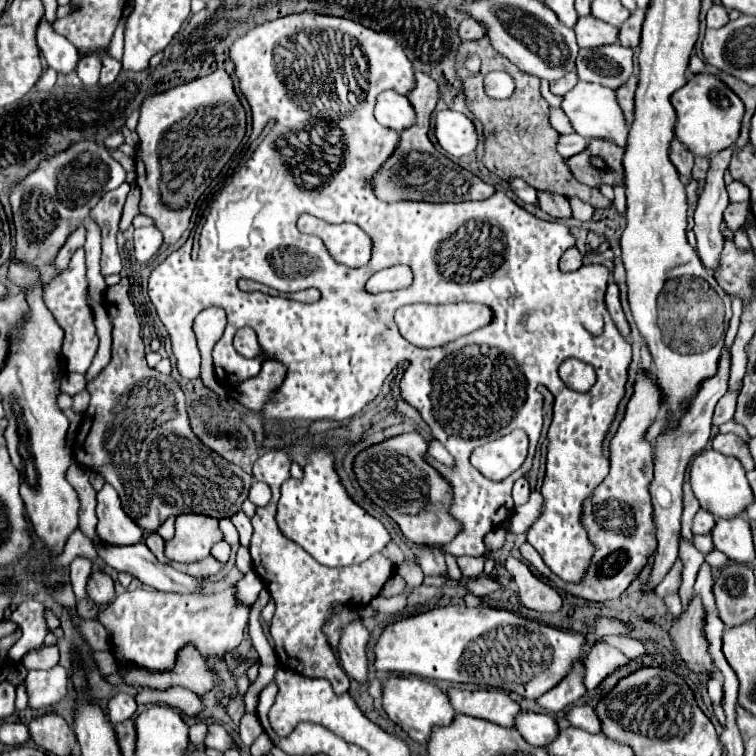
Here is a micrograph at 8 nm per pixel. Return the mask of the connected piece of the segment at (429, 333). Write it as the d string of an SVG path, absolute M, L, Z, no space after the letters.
M460 302L460 304L410 304L396 310L396 324L400 328L400 334L420 346L420 348L434 348L444 346L464 334L470 334L492 320L492 312L484 304L476 302Z

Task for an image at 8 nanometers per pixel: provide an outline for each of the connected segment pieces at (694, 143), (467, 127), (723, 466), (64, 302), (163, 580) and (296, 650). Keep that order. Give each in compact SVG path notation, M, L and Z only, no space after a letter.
M706 72L690 76L688 82L672 94L670 102L676 110L674 136L690 152L694 152L698 156L710 156L712 152L730 148L736 142L736 138L740 134L742 116L744 116L744 104L718 76L706 74Z
M442 110L436 114L436 138L444 152L462 158L476 150L478 134L474 122L454 110Z
M712 448L702 450L692 466L690 466L690 484L696 494L696 500L700 502L700 508L710 512L714 518L734 518L744 514L744 508L752 504L752 488L746 480L746 472L734 456L724 456Z
M78 248L70 260L68 270L64 270L62 274L58 274L56 278L52 278L46 288L44 288L44 302L50 308L50 312L54 314L54 318L60 322L60 326L64 328L64 358L66 358L66 368L70 372L86 372L92 364L92 358L98 350L98 334L94 328L94 318L92 318L92 310L86 304L86 288L88 288L88 280L86 280L86 262L84 262L84 248Z
M96 536L94 540L94 548L98 552L98 558L104 560L108 566L112 566L114 570L118 572L128 572L132 574L134 578L138 578L140 582L144 582L146 586L152 586L156 590L162 590L162 592L178 592L178 594L192 594L198 590L200 586L200 580L188 576L188 574L182 574L178 570L174 570L172 566L168 564L160 564L156 560L156 556L148 550L148 546L144 542L138 542L138 544L130 544L130 546L124 546L124 548L116 548L116 546L110 546L110 544L104 544L100 542L100 538Z
M268 450L254 464L252 476L272 488L272 500L268 502L268 506L258 508L256 516L252 518L252 566L260 574L272 600L276 602L276 614L272 618L270 634L274 638L274 650L280 664L308 678L326 678L330 680L336 694L344 694L348 692L350 680L340 668L334 650L330 648L324 626L332 618L336 606L354 608L370 604L370 600L380 594L382 586L394 574L394 564L384 554L376 554L356 566L328 568L318 564L304 548L282 536L276 524L276 502L280 498L280 486L290 478L290 464L292 460L284 450Z

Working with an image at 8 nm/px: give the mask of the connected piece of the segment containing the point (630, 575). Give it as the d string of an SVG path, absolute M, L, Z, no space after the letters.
M638 372L634 394L626 408L626 416L610 442L610 464L612 464L610 474L596 488L596 492L588 496L588 500L584 500L582 504L582 524L596 548L596 554L592 556L592 564L588 564L590 568L584 574L584 580L580 580L580 584L560 580L550 572L550 568L544 564L544 560L532 545L527 541L522 544L520 548L522 558L528 564L532 564L544 578L554 582L558 588L594 602L618 598L644 568L648 556L656 552L652 504L648 494L648 486L652 482L652 446L644 440L644 432L656 418L660 406L662 406L660 390L656 388L656 384L650 380L648 374Z

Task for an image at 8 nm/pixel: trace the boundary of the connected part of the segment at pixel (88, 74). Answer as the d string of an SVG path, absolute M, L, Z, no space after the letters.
M86 56L86 58L82 58L82 60L80 60L80 64L78 64L76 72L78 72L78 76L80 76L80 80L82 80L84 84L94 86L94 84L98 82L98 78L100 78L101 67L102 62L100 58Z

